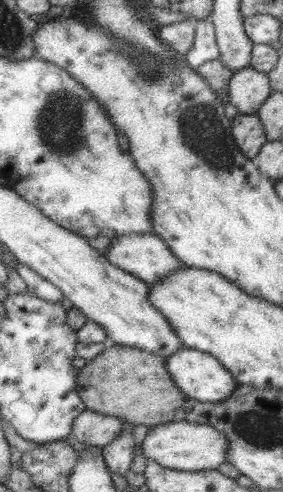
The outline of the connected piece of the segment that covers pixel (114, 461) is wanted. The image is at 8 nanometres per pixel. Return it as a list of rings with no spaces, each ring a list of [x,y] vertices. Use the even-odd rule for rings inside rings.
[[[122,422],[122,430],[118,436],[100,447],[100,454],[106,467],[121,476],[124,476],[133,461],[135,442],[131,434],[132,426],[129,422]]]

